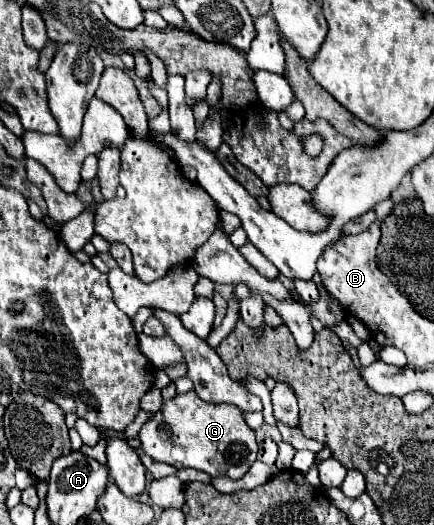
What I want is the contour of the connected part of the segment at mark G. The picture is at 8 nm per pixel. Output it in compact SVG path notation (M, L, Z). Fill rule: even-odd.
M195 392L177 394L173 400L165 400L161 410L155 412L153 418L141 428L139 440L141 440L143 452L149 454L153 460L167 462L175 468L197 468L207 472L209 476L225 474L231 480L243 478L243 474L251 468L251 464L257 458L255 432L245 424L243 412L233 404L207 404L205 400L199 400Z

